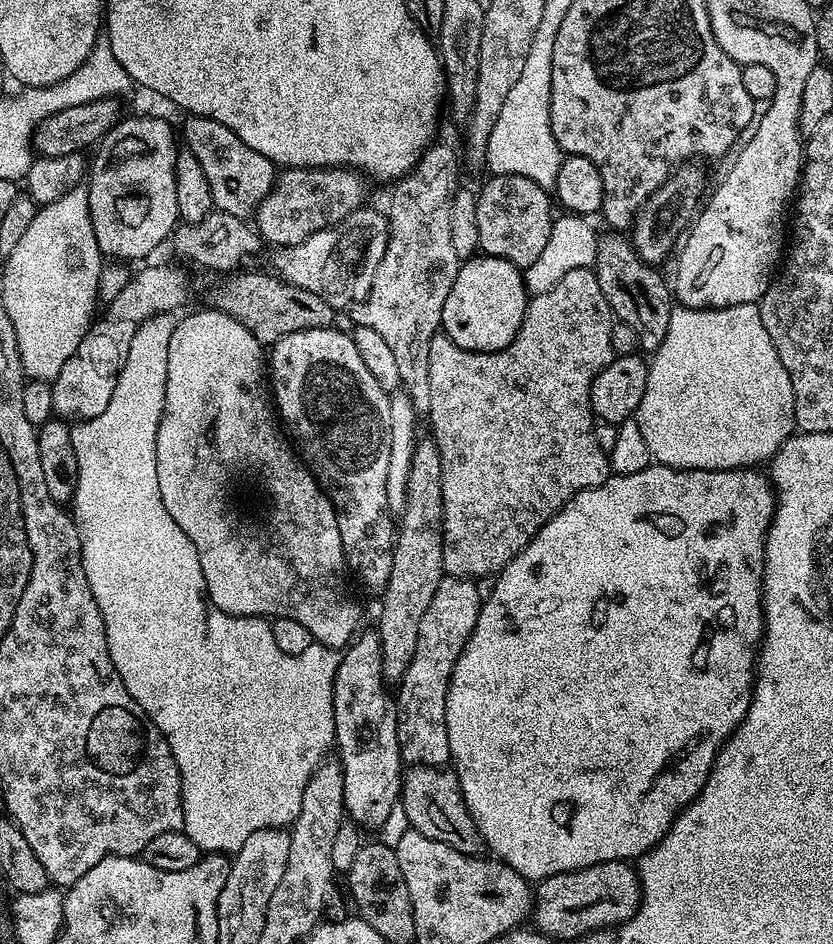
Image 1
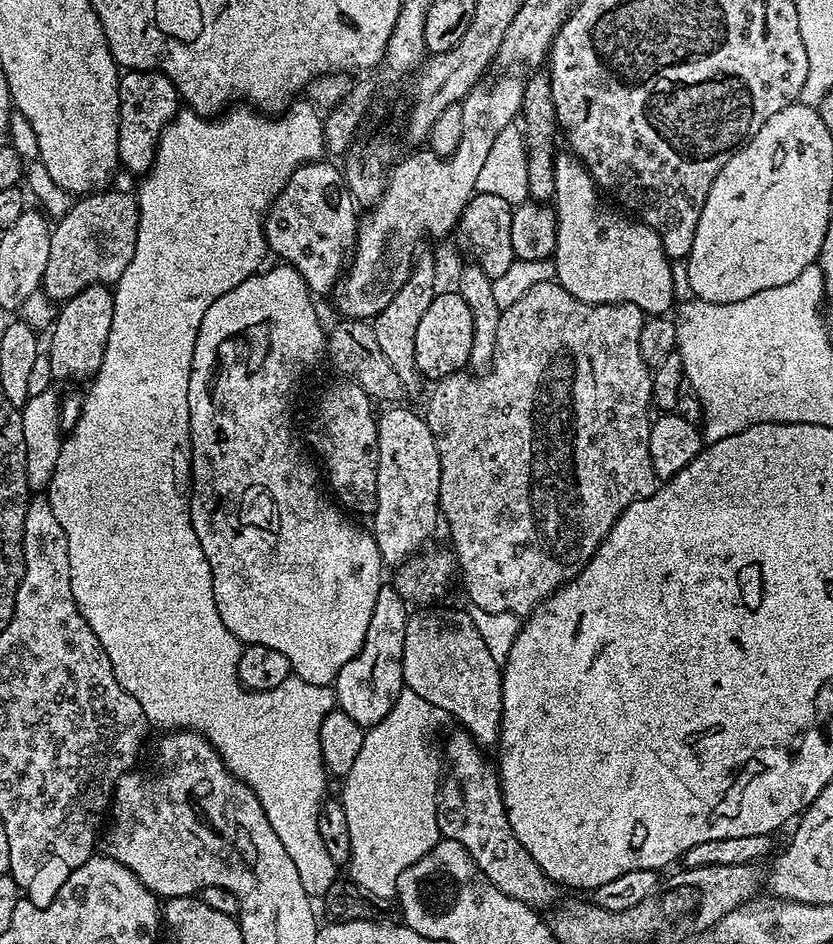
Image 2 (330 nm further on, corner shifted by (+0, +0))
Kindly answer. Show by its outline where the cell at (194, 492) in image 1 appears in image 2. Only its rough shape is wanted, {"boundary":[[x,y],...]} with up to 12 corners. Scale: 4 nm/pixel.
{"boundary":[[296,268],[206,310],[190,518],[241,645],[328,686],[386,565],[292,440]]}

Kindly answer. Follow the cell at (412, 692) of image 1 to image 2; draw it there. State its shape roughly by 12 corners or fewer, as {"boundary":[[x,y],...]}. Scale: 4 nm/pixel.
{"boundary":[[469,732],[442,744],[441,837],[537,910],[558,885],[526,854]]}

